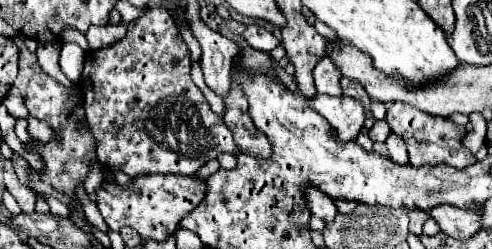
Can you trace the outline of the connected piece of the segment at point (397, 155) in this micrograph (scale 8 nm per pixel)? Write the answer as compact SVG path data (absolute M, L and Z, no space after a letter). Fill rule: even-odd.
M390 134L386 138L386 146L388 146L388 156L396 162L396 164L408 164L408 154L406 154L406 144L402 142L402 138L398 138L398 134Z

